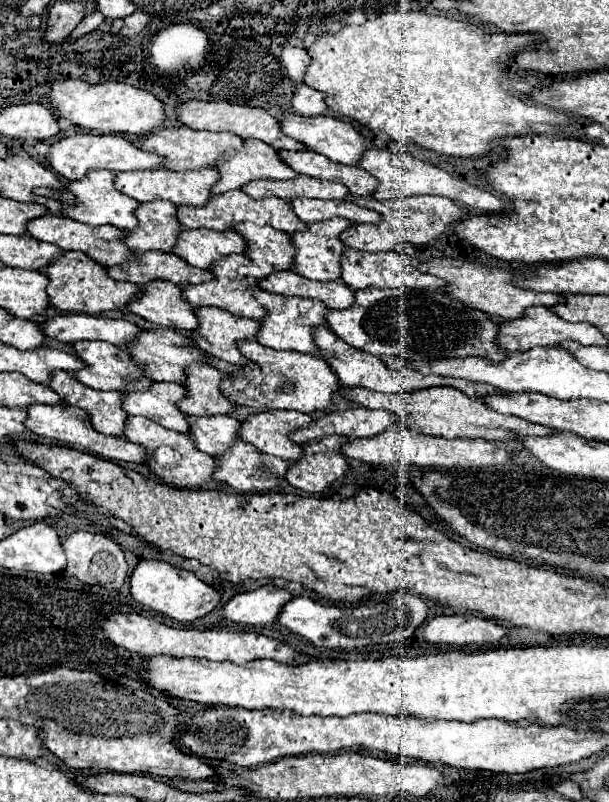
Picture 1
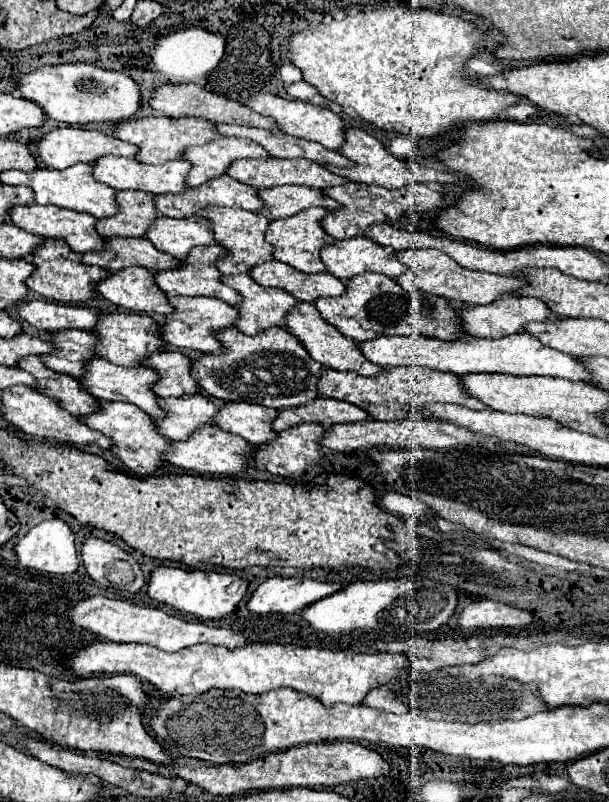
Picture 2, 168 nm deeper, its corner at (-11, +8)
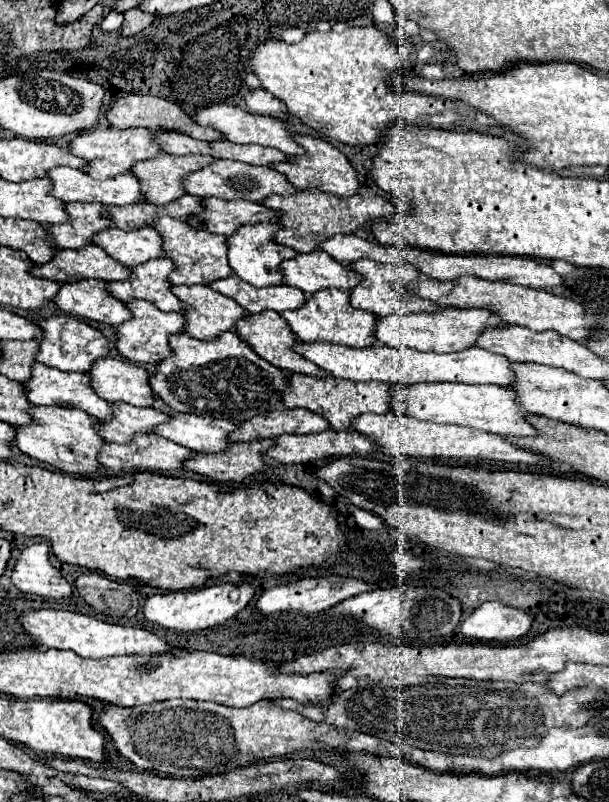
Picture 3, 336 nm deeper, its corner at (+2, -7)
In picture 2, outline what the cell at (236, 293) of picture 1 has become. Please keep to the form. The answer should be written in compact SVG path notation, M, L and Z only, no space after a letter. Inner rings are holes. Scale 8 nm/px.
M208 245L208 247L198 247L194 249L194 253L190 253L190 257L184 261L182 269L174 269L174 271L162 271L162 273L156 273L156 283L160 285L162 291L166 291L168 295L188 295L188 297L194 297L194 295L206 295L206 297L216 297L216 299L222 299L230 305L238 305L242 301L242 295L224 285L222 283L222 273L218 271L218 261L224 261L228 257L228 251L222 247L222 245Z

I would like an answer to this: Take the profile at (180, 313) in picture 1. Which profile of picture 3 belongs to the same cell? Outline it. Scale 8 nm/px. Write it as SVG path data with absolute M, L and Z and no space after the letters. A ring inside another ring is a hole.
M89 278L61 284L51 302L71 316L81 316L111 326L119 326L129 320L129 310L121 300L107 294L103 280Z

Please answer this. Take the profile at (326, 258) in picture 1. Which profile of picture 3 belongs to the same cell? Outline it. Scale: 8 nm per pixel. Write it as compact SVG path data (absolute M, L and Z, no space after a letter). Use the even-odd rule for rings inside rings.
M263 222L263 224L243 224L235 234L227 236L227 256L229 266L233 274L237 274L243 282L249 282L253 286L273 286L281 284L281 272L279 264L281 260L293 258L297 252L291 248L285 248L281 244L273 244L273 232L277 230L275 222Z

